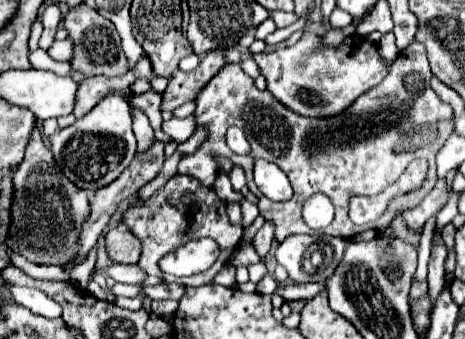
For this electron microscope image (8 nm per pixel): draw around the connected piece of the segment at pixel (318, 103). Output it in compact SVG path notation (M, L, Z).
M305 33L301 41L287 49L277 49L273 53L253 55L253 61L259 65L261 75L267 79L267 91L297 111L299 115L337 115L349 107L361 93L375 87L389 71L381 63L377 45L367 41L367 37L347 37L341 45L319 49L319 39L313 33Z

